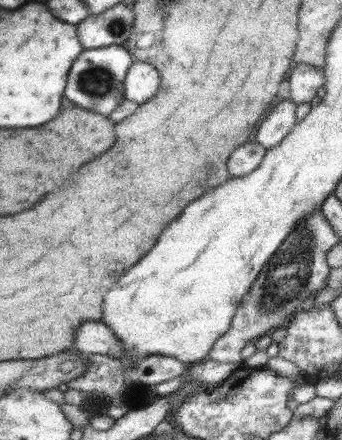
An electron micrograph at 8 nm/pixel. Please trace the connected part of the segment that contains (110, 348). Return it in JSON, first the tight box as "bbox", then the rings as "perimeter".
{"bbox":[73,320,126,361],"perimeter":[[[87,320],[75,330],[75,342],[73,344],[73,349],[85,355],[97,352],[99,355],[121,361],[121,358],[124,358],[126,354],[123,341],[115,336],[109,325],[95,322],[95,320]]]}

